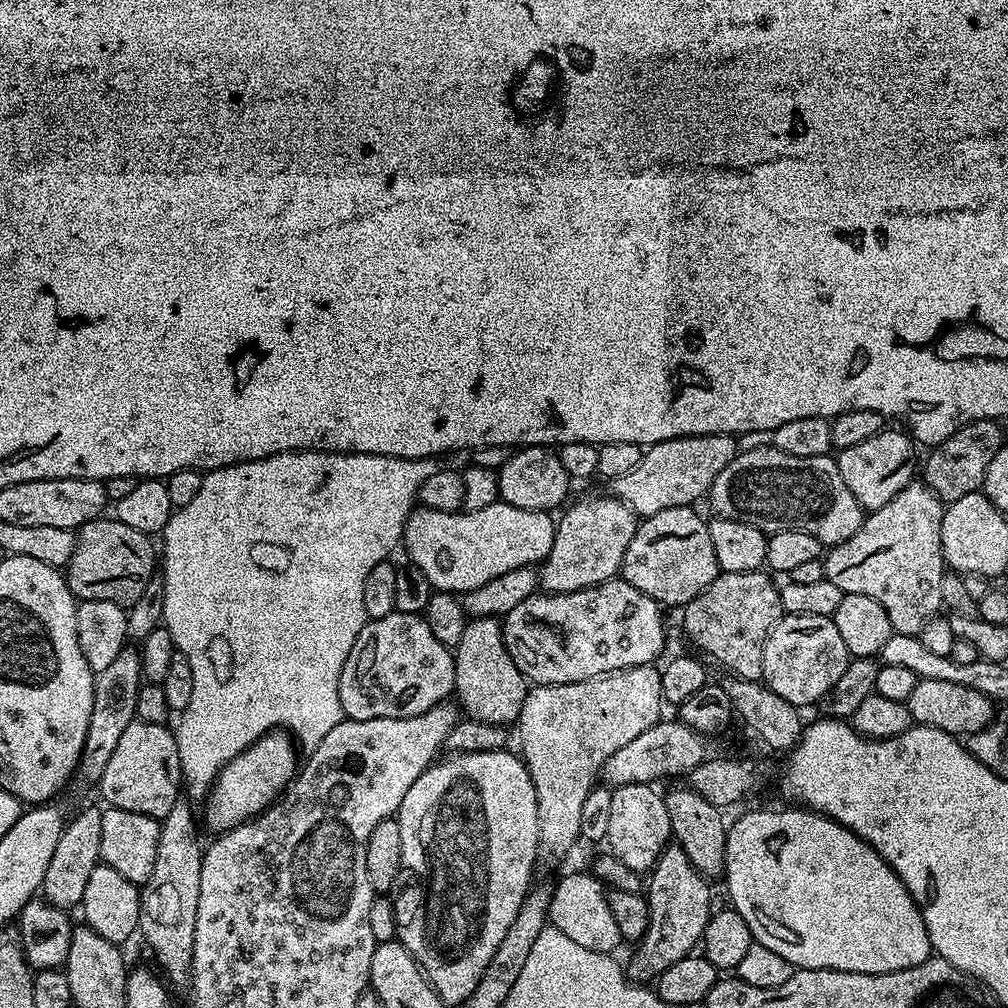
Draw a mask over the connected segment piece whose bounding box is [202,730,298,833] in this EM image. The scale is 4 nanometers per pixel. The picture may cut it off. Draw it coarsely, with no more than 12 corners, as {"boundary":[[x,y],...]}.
{"boundary":[[259,736],[217,774],[217,833],[271,808],[298,775],[295,739]]}

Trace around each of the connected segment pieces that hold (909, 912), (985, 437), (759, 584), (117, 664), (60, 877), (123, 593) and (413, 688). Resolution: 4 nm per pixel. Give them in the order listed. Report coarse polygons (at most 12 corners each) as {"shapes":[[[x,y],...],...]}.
{"shapes":[[[803,806],[727,825],[723,883],[793,969],[933,955],[902,878]],[[975,420],[929,451],[922,479],[951,502],[983,489],[1006,444],[994,420]],[[767,571],[721,572],[683,605],[684,632],[742,680],[763,677],[785,615]],[[124,647],[95,673],[78,774],[102,778],[136,719],[139,651]],[[102,811],[65,823],[46,866],[43,899],[79,909],[101,863]],[[84,524],[66,569],[77,601],[142,598],[158,572],[149,533]],[[423,615],[369,620],[346,658],[350,720],[414,718],[456,687]]]}

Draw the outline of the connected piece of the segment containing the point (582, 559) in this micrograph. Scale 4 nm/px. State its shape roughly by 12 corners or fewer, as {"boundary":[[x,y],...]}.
{"boundary":[[615,495],[563,509],[538,568],[546,592],[613,579],[636,533]]}

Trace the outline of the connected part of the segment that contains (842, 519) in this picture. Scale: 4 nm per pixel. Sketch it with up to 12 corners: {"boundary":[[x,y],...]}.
{"boundary":[[741,451],[716,516],[846,542],[866,510],[831,455]]}

